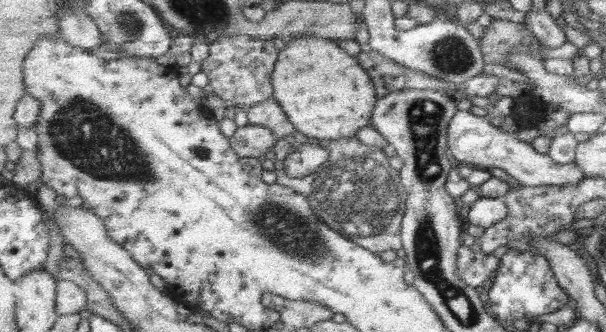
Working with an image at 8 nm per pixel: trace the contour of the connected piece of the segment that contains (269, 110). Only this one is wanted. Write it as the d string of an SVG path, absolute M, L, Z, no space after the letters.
M275 98L261 101L248 113L250 123L271 127L278 140L294 135L299 129L292 123L282 104Z

